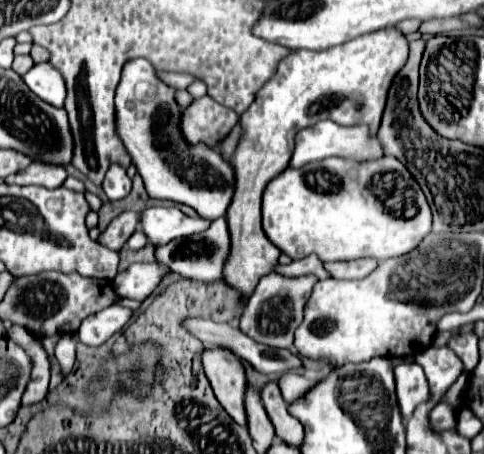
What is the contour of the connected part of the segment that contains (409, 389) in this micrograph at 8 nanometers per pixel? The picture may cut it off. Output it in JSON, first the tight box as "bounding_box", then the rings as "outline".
{"bounding_box":[395,362,429,422],"outline":[[[403,362],[395,366],[395,382],[397,382],[397,400],[401,406],[401,414],[403,420],[407,422],[415,406],[429,398],[429,386],[423,368],[415,362]]]}

